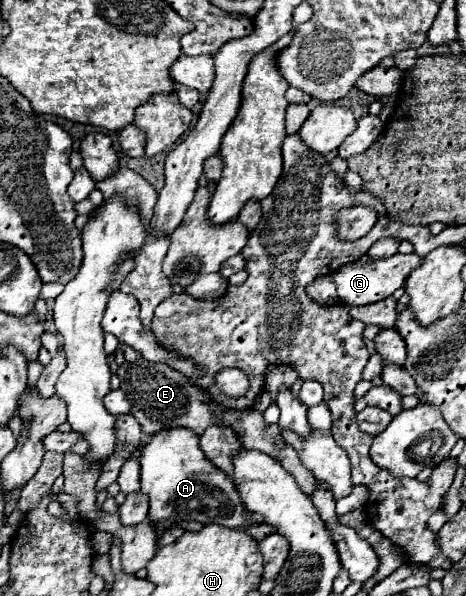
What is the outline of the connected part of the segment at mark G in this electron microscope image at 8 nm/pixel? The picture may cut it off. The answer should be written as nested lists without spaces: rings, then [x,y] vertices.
[[[396,253],[388,259],[374,259],[374,261],[368,261],[372,257],[364,255],[360,259],[366,259],[366,261],[348,263],[344,267],[340,267],[336,273],[332,273],[332,279],[338,285],[338,295],[346,305],[370,305],[370,303],[390,297],[396,289],[402,289],[406,285],[410,271],[416,269],[418,265],[422,265],[422,257],[416,253],[410,253],[410,255]]]

